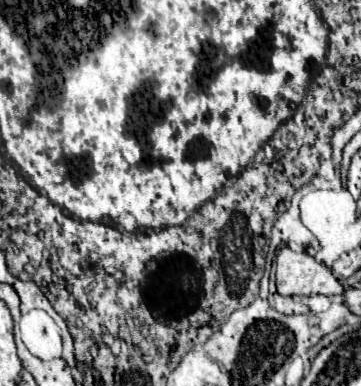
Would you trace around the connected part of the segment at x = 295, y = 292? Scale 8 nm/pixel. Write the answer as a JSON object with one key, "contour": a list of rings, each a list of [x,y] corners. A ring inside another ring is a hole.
{"contour":[[[288,246],[276,256],[276,288],[282,296],[332,296],[344,292],[330,268],[316,262],[304,250],[296,252]]]}

